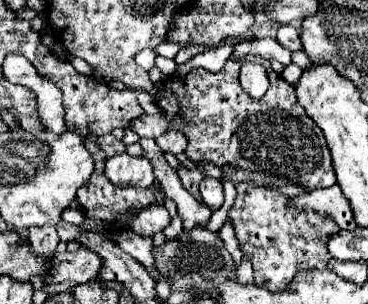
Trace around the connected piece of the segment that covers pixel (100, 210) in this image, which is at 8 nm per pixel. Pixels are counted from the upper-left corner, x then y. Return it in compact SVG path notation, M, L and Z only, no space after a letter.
M89 133L85 139L83 139L87 151L91 153L91 157L95 159L95 171L91 175L91 179L87 181L87 185L79 187L77 191L77 201L81 205L81 211L83 215L91 217L91 219L97 219L97 221L103 221L103 223L109 223L109 231L117 231L119 229L119 217L127 211L143 211L147 209L149 205L163 205L165 203L165 195L161 189L157 187L149 187L149 189L121 189L121 187L115 187L103 173L103 161L105 161L105 153L101 151L101 147L97 145L97 137L93 133Z

